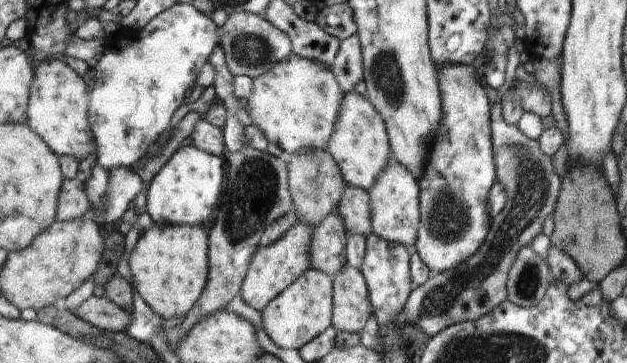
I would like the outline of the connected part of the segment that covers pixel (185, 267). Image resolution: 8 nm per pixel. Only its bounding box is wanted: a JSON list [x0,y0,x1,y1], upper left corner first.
[128,224,208,319]

